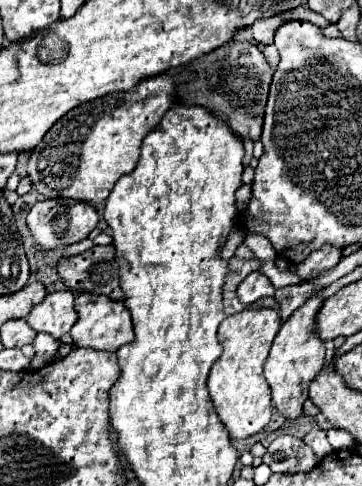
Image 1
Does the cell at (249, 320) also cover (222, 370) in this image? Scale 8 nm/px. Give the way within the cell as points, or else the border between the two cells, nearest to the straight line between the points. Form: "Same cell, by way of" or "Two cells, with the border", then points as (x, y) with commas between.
Same cell, by way of (249, 327), (227, 373)

